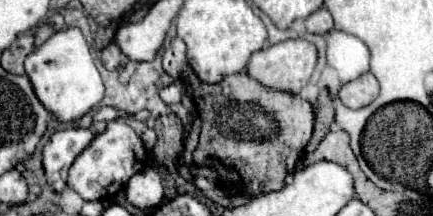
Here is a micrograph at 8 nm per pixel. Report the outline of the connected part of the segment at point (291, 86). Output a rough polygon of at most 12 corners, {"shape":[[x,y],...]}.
{"shape":[[295,38],[251,56],[247,74],[299,94],[317,64],[315,46]]}

